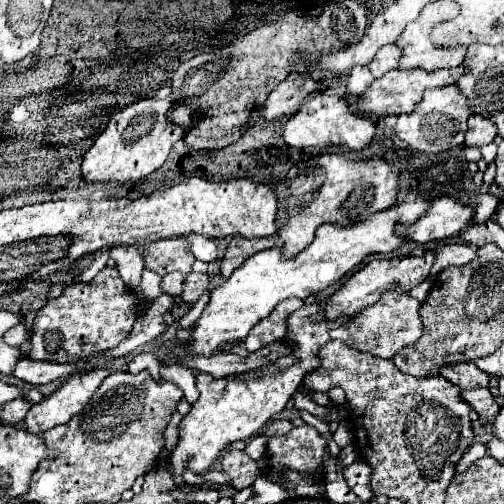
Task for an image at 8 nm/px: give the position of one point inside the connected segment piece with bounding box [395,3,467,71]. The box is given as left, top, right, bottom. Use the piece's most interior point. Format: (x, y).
(416, 51)

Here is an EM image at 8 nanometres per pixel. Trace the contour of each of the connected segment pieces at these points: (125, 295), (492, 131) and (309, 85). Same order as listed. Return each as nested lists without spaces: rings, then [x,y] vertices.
[[[105,267],[91,283],[75,283],[65,287],[63,295],[49,301],[33,321],[29,357],[49,363],[73,363],[93,357],[101,351],[117,347],[125,339],[137,319],[135,291],[129,291],[114,267]]]
[[[473,115],[473,119],[469,117],[469,131],[465,135],[467,147],[481,149],[481,147],[489,145],[495,137],[497,137],[497,127],[493,127],[493,123],[489,123],[489,119],[485,119],[481,115]]]
[[[299,75],[299,77],[289,77],[281,81],[269,95],[267,103],[263,105],[265,119],[273,121],[281,117],[283,113],[293,113],[315,89],[317,89],[317,79],[309,75]]]

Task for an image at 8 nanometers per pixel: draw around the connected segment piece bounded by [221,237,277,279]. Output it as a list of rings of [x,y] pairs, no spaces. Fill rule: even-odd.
[[[233,237],[225,257],[221,259],[221,279],[229,279],[229,275],[251,255],[275,247],[277,241],[273,237],[261,237],[261,239],[245,239],[245,237]]]

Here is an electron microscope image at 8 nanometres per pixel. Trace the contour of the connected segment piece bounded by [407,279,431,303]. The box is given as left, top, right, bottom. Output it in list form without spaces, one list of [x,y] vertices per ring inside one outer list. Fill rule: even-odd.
[[[425,279],[425,281],[423,281],[423,283],[419,283],[417,287],[409,289],[409,291],[407,291],[407,295],[413,295],[415,299],[419,299],[419,303],[423,303],[423,301],[427,299],[429,289],[431,289],[431,279]]]

